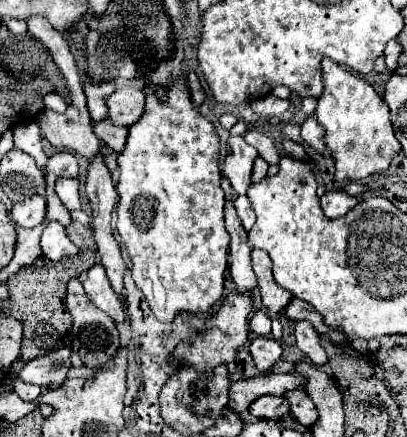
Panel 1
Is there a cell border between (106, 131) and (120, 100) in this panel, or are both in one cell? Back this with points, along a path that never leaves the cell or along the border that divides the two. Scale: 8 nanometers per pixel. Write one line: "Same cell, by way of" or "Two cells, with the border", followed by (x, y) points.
Two cells, with the border (107, 117), (114, 123), (114, 126), (128, 127)

